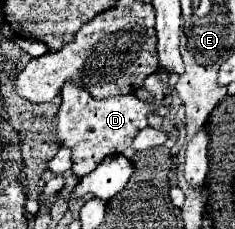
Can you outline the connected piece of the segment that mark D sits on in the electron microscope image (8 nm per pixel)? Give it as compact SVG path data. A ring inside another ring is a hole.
M158 73L148 75L142 83L142 89L150 93L150 99L142 101L134 93L108 97L108 99L92 99L84 89L66 85L62 89L62 105L54 115L56 131L54 143L58 147L68 147L72 151L72 173L82 179L92 173L108 155L120 155L132 147L134 137L148 127L148 115L156 113L164 105L164 87Z

